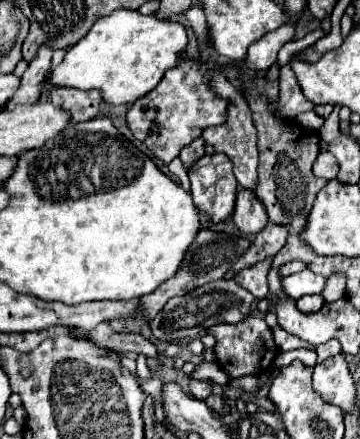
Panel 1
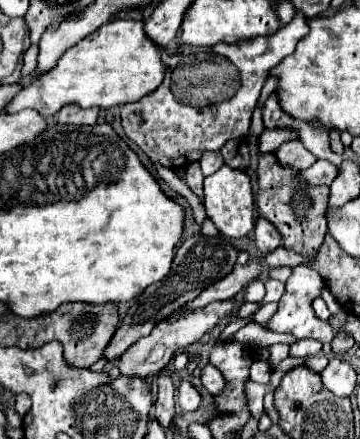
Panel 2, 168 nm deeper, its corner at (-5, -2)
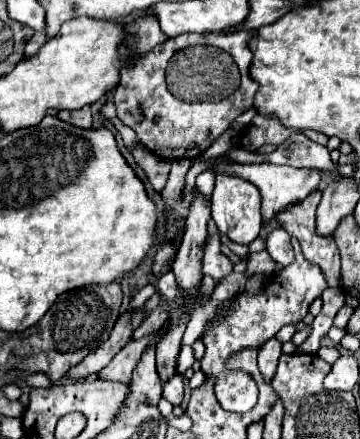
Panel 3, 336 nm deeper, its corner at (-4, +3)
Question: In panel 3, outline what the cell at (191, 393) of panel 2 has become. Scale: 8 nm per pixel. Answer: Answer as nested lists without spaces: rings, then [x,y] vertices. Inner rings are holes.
[[[180,374],[172,376],[172,380],[168,380],[168,384],[164,386],[164,394],[162,394],[170,404],[182,404],[184,398],[184,378]]]

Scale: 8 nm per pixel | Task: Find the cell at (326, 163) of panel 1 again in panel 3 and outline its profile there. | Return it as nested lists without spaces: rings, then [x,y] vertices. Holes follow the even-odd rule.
[[[216,164],[214,166],[216,172],[226,172],[226,174],[234,174],[240,176],[248,182],[252,182],[260,194],[262,194],[262,216],[264,220],[270,220],[274,214],[278,214],[280,210],[288,208],[290,204],[296,204],[300,200],[304,200],[320,182],[322,178],[322,170],[316,168],[292,168],[292,166],[274,166],[274,164]]]

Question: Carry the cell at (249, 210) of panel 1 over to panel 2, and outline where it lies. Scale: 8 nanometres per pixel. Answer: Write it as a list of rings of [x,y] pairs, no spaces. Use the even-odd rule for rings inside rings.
[[[259,217],[259,219],[257,219],[253,235],[255,235],[257,249],[261,251],[261,255],[263,255],[263,257],[265,257],[265,255],[269,255],[269,253],[273,253],[277,247],[281,247],[281,245],[283,245],[281,233],[279,233],[279,231],[277,231],[277,229],[267,221],[267,219],[263,219],[263,217]]]

